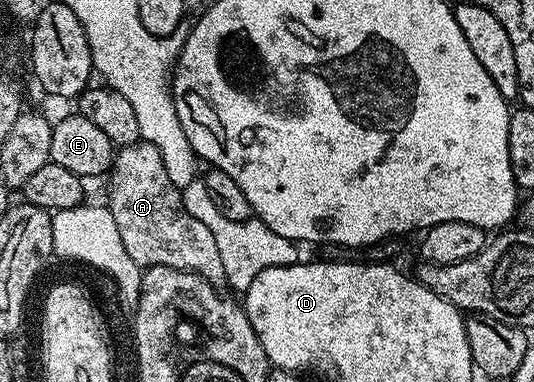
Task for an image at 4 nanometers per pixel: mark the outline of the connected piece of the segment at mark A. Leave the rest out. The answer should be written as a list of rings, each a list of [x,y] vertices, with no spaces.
[[[138,141],[118,148],[111,164],[110,179],[109,208],[117,221],[122,244],[139,268],[165,265],[192,271],[216,285],[226,280],[217,240],[209,233],[209,228],[185,209],[182,190],[169,181],[169,173],[165,173],[165,164],[161,162],[161,153],[157,153],[156,146]]]

